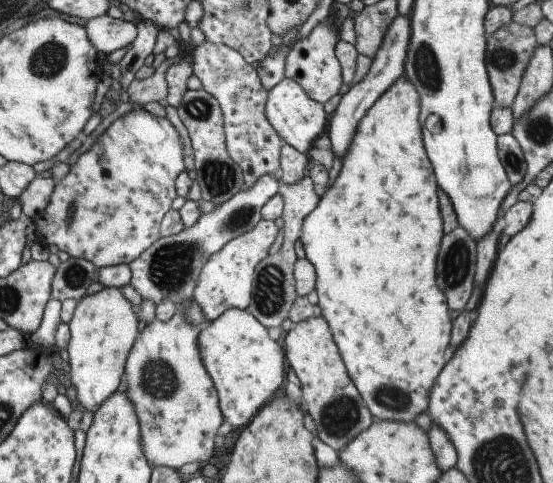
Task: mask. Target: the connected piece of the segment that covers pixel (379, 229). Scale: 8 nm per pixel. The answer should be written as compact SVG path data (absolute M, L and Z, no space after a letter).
M401 76L394 84L391 84L387 93L383 93L383 96L379 97L379 100L359 121L353 143L343 157L343 165L341 165L337 179L321 196L317 208L305 217L299 237L305 248L306 259L313 265L317 275L318 312L331 329L333 341L339 347L339 354L345 363L351 382L359 391L371 415L381 421L413 422L419 413L428 411L430 393L435 379L438 378L443 365L445 365L445 351L447 351L449 339L451 339L451 317L449 317L449 309L445 303L445 295L437 287L437 273L435 273L437 251L439 251L439 243L443 237L443 219L441 219L439 201L437 201L437 181L435 181L431 163L427 159L427 153L423 149L421 125L419 125L419 107L421 107L419 103L418 91L405 76Z

